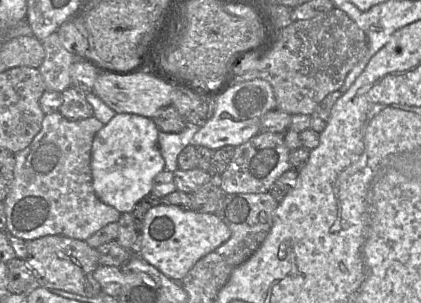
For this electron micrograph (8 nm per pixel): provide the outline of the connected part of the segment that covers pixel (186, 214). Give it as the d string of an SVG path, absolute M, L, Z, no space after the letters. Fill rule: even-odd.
M174 205L151 208L142 222L142 249L139 257L165 276L181 282L193 266L231 236L228 226L215 213L198 213Z

